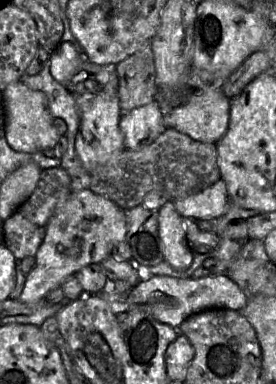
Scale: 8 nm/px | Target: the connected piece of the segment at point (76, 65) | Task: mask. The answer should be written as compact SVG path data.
M60 42L49 55L50 73L61 85L68 88L81 68L82 59L70 42Z

